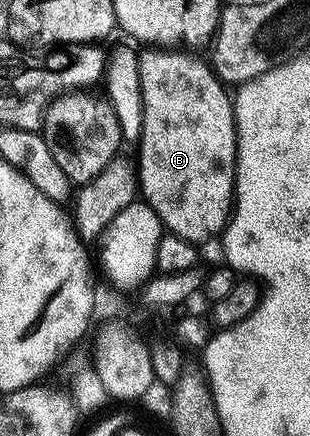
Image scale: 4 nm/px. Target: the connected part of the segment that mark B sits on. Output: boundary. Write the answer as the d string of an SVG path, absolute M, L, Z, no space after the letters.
M145 49L139 55L141 65L141 96L143 97L143 125L141 126L141 167L149 171L149 196L147 202L151 210L161 219L162 228L168 234L177 235L194 245L202 245L208 239L222 234L233 210L235 180L237 177L237 122L233 120L233 99L228 95L221 81L213 74L212 66L193 55L184 55L179 49Z

